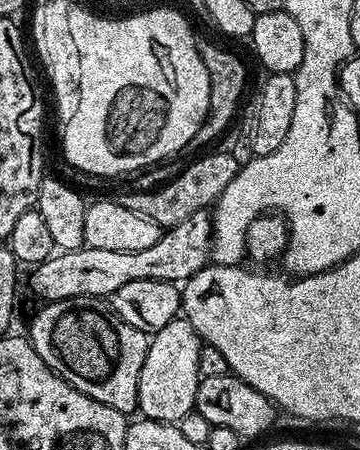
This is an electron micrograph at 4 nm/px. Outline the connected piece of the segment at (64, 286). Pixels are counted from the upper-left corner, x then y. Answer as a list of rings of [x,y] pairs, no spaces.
[[[208,210],[196,211],[187,217],[187,221],[179,221],[179,225],[162,230],[159,241],[148,249],[139,249],[135,253],[123,253],[123,249],[95,249],[83,246],[70,251],[57,251],[51,258],[36,264],[29,275],[29,291],[35,298],[45,303],[63,301],[71,297],[111,297],[115,289],[128,285],[130,281],[167,281],[178,285],[184,284],[195,273],[210,266],[213,253],[213,216]]]

